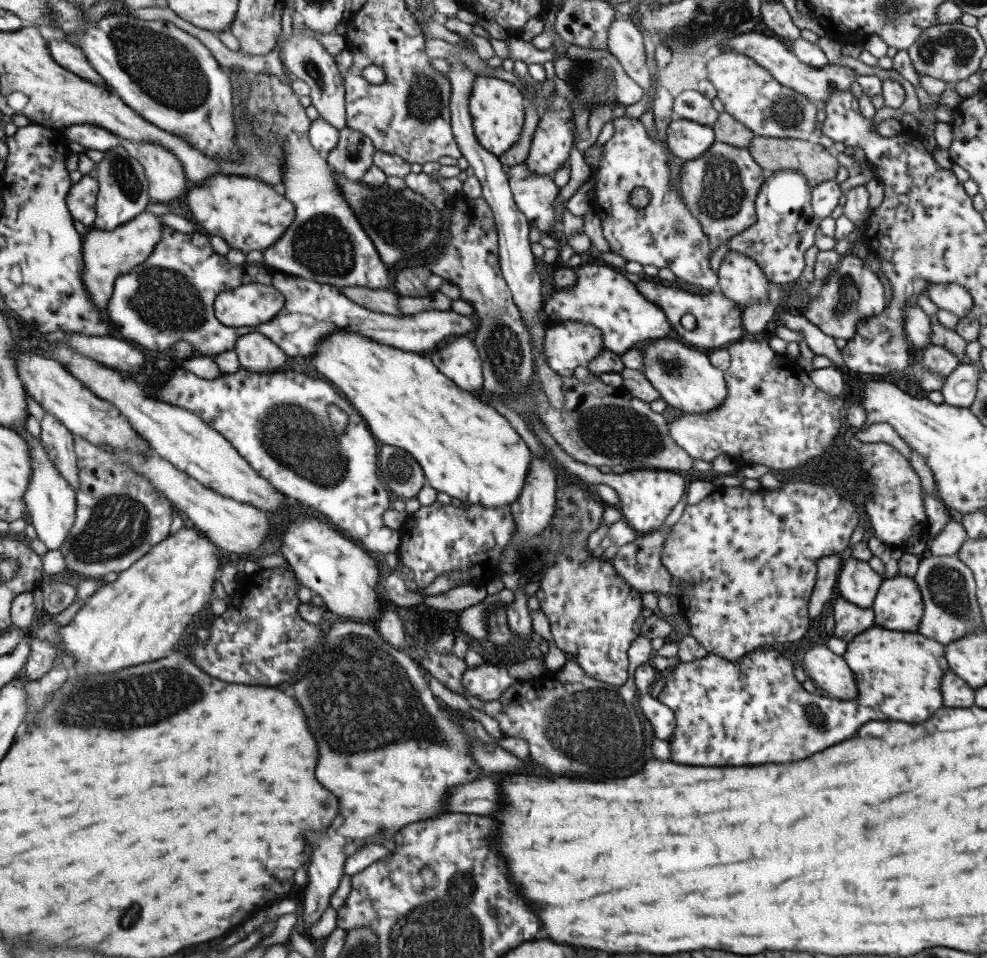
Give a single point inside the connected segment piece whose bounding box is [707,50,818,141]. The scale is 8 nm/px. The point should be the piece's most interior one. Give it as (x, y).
(751, 95)

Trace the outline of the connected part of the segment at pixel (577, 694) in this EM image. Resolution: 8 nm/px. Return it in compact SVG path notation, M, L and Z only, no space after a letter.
M639 636L630 645L629 677L622 686L592 678L574 658L550 676L514 681L495 701L482 700L462 688L466 661L454 653L441 654L432 644L426 644L426 657L420 659L419 664L450 691L461 694L476 710L494 718L504 737L526 740L529 756L534 762L558 776L604 780L632 776L642 764L654 758L654 754L650 754L650 738L654 738L654 730L650 730L650 721L646 722L646 714L634 700L640 692L635 684L635 670L655 655L650 641Z

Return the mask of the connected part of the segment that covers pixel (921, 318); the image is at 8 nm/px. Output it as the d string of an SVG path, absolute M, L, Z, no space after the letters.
M907 304L903 313L905 314L903 327L913 350L921 351L931 346L933 344L931 341L933 324L930 317L917 304Z

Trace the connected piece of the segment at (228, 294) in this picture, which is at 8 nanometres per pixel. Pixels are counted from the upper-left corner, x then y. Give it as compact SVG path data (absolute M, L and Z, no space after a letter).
M248 283L217 294L215 317L229 327L258 326L278 316L284 303L285 298L272 286Z

